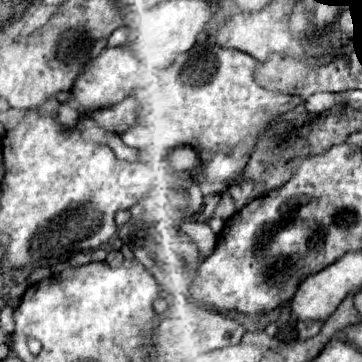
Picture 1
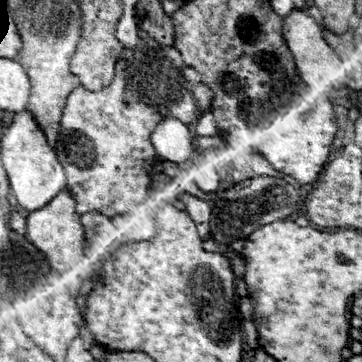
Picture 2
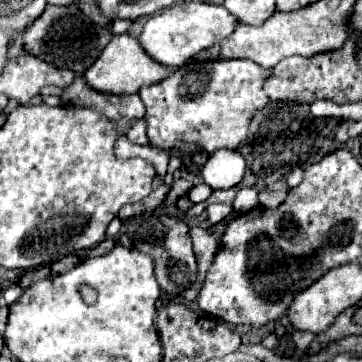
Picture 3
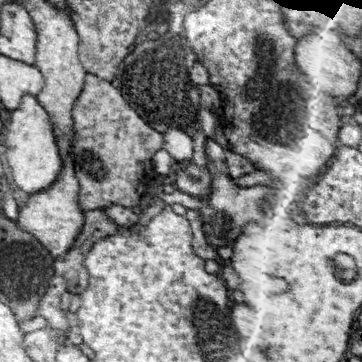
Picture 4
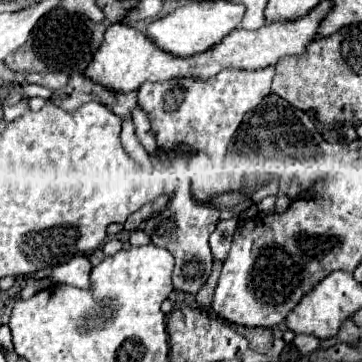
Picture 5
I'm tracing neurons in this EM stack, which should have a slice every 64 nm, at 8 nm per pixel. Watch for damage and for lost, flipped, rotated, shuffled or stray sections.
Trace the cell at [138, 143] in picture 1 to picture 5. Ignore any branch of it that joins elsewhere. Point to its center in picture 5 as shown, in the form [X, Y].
[143, 126]

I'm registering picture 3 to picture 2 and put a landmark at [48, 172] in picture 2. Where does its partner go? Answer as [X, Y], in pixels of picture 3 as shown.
[172, 52]

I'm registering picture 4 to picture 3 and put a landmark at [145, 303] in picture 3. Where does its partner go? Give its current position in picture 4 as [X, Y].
[295, 233]

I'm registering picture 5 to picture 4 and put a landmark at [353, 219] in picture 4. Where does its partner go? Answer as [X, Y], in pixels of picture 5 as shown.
[177, 356]

